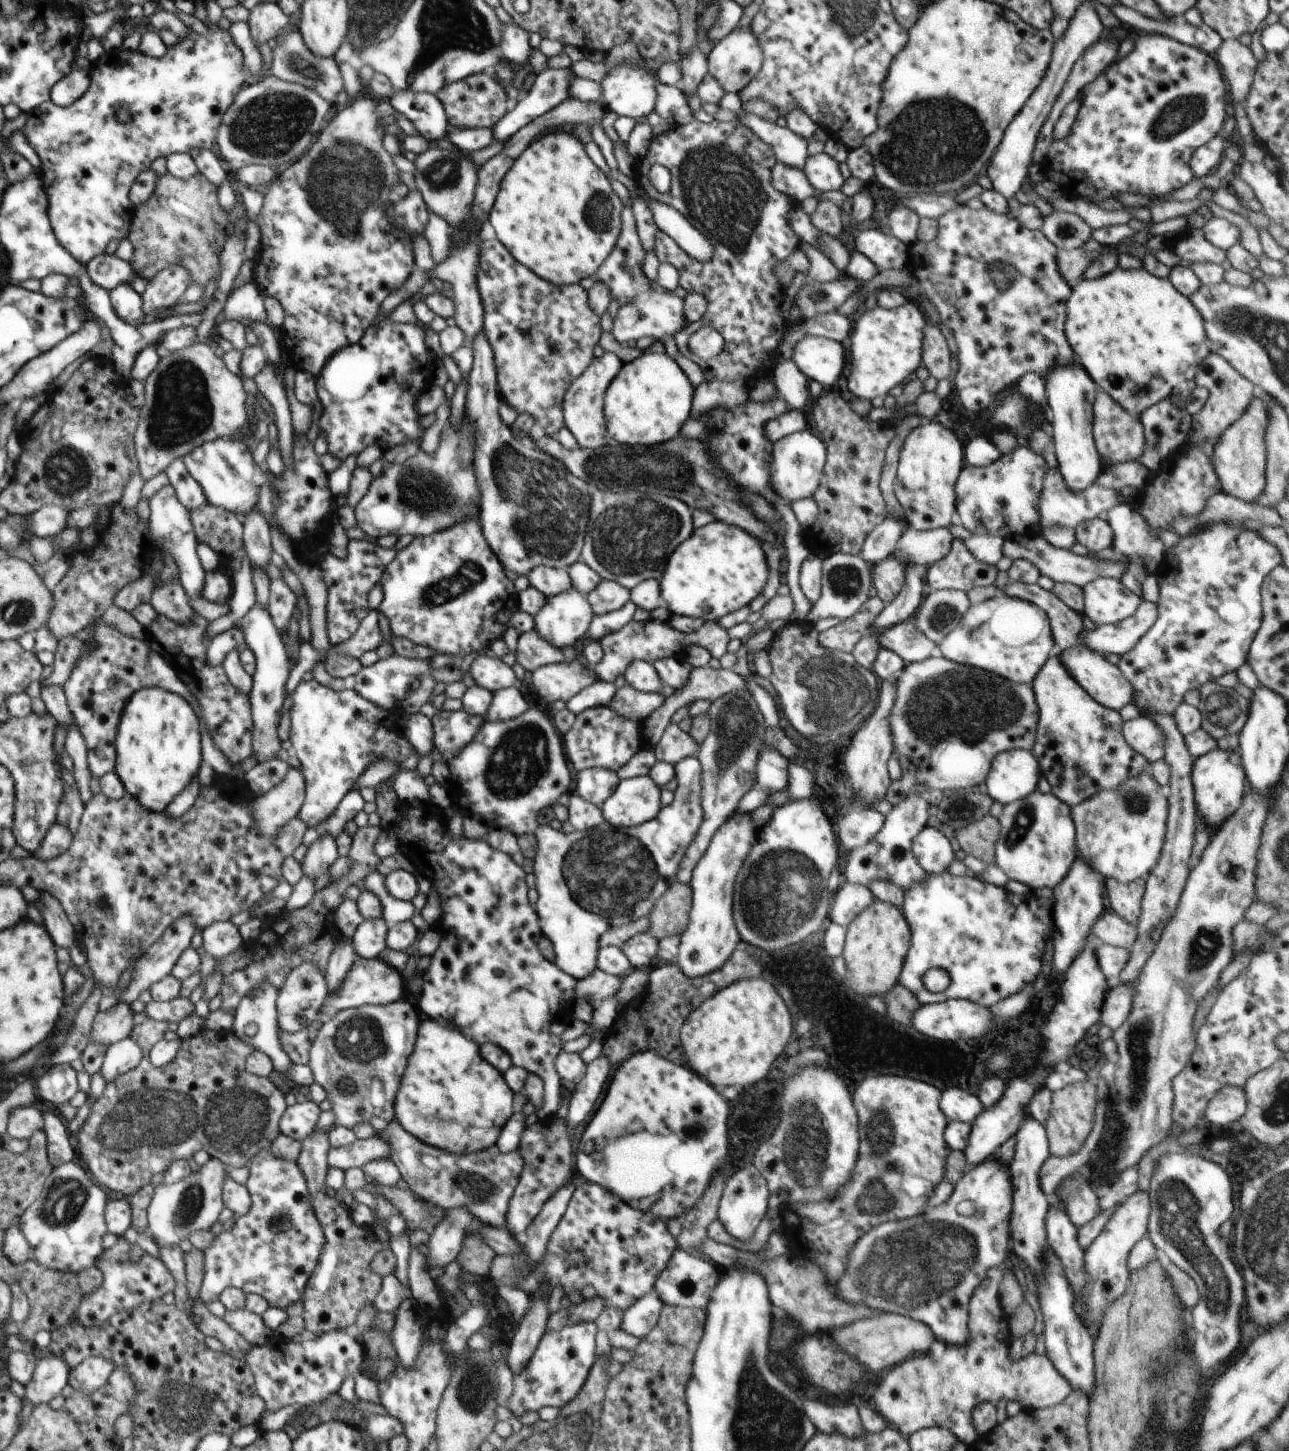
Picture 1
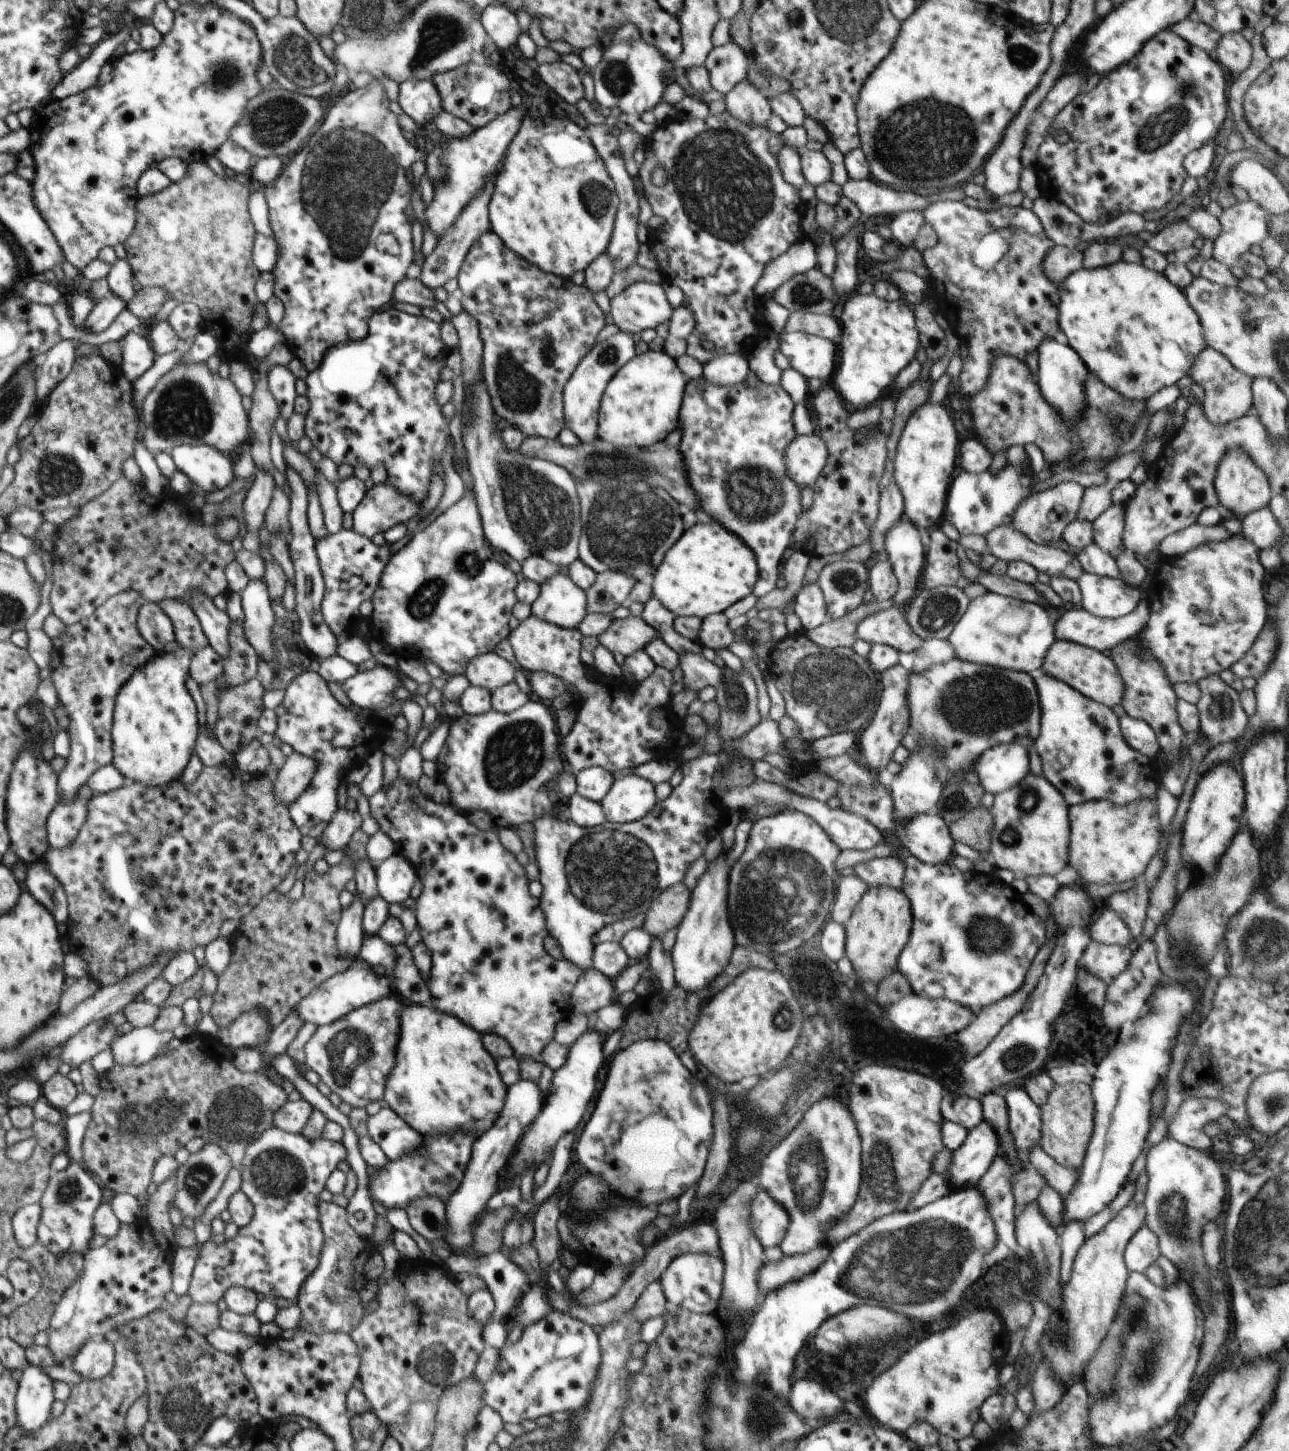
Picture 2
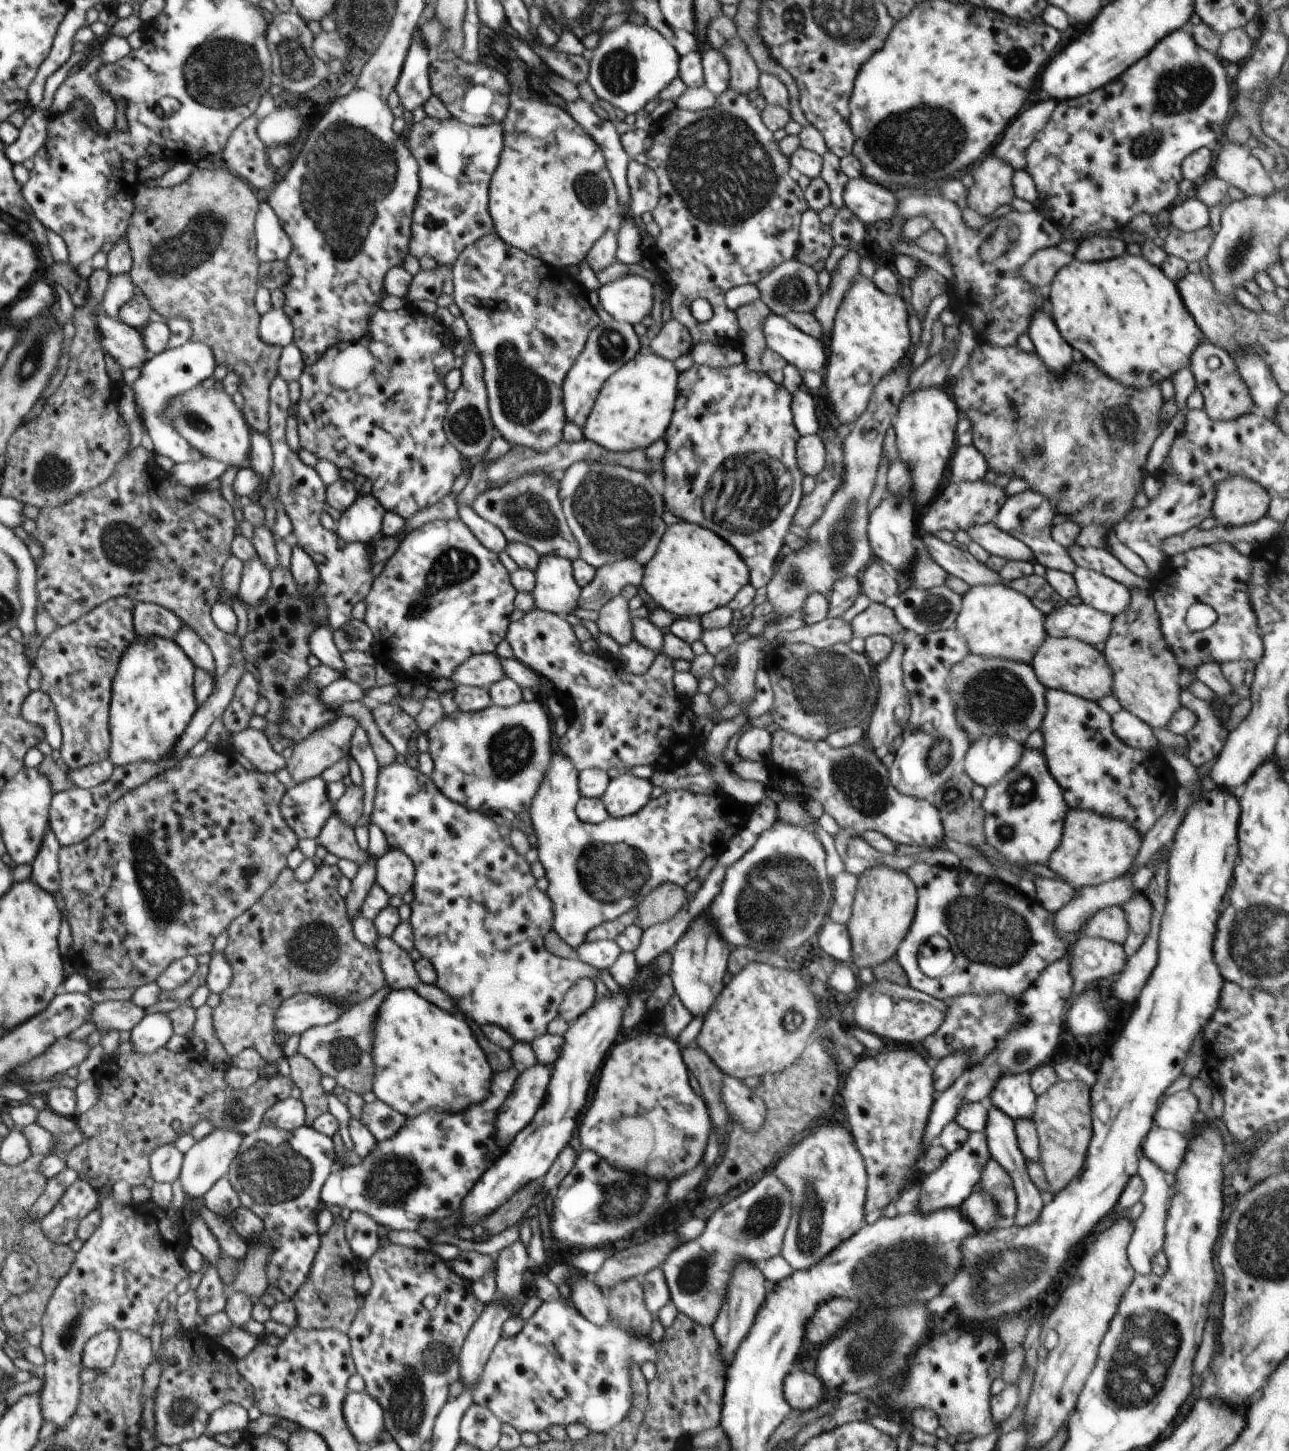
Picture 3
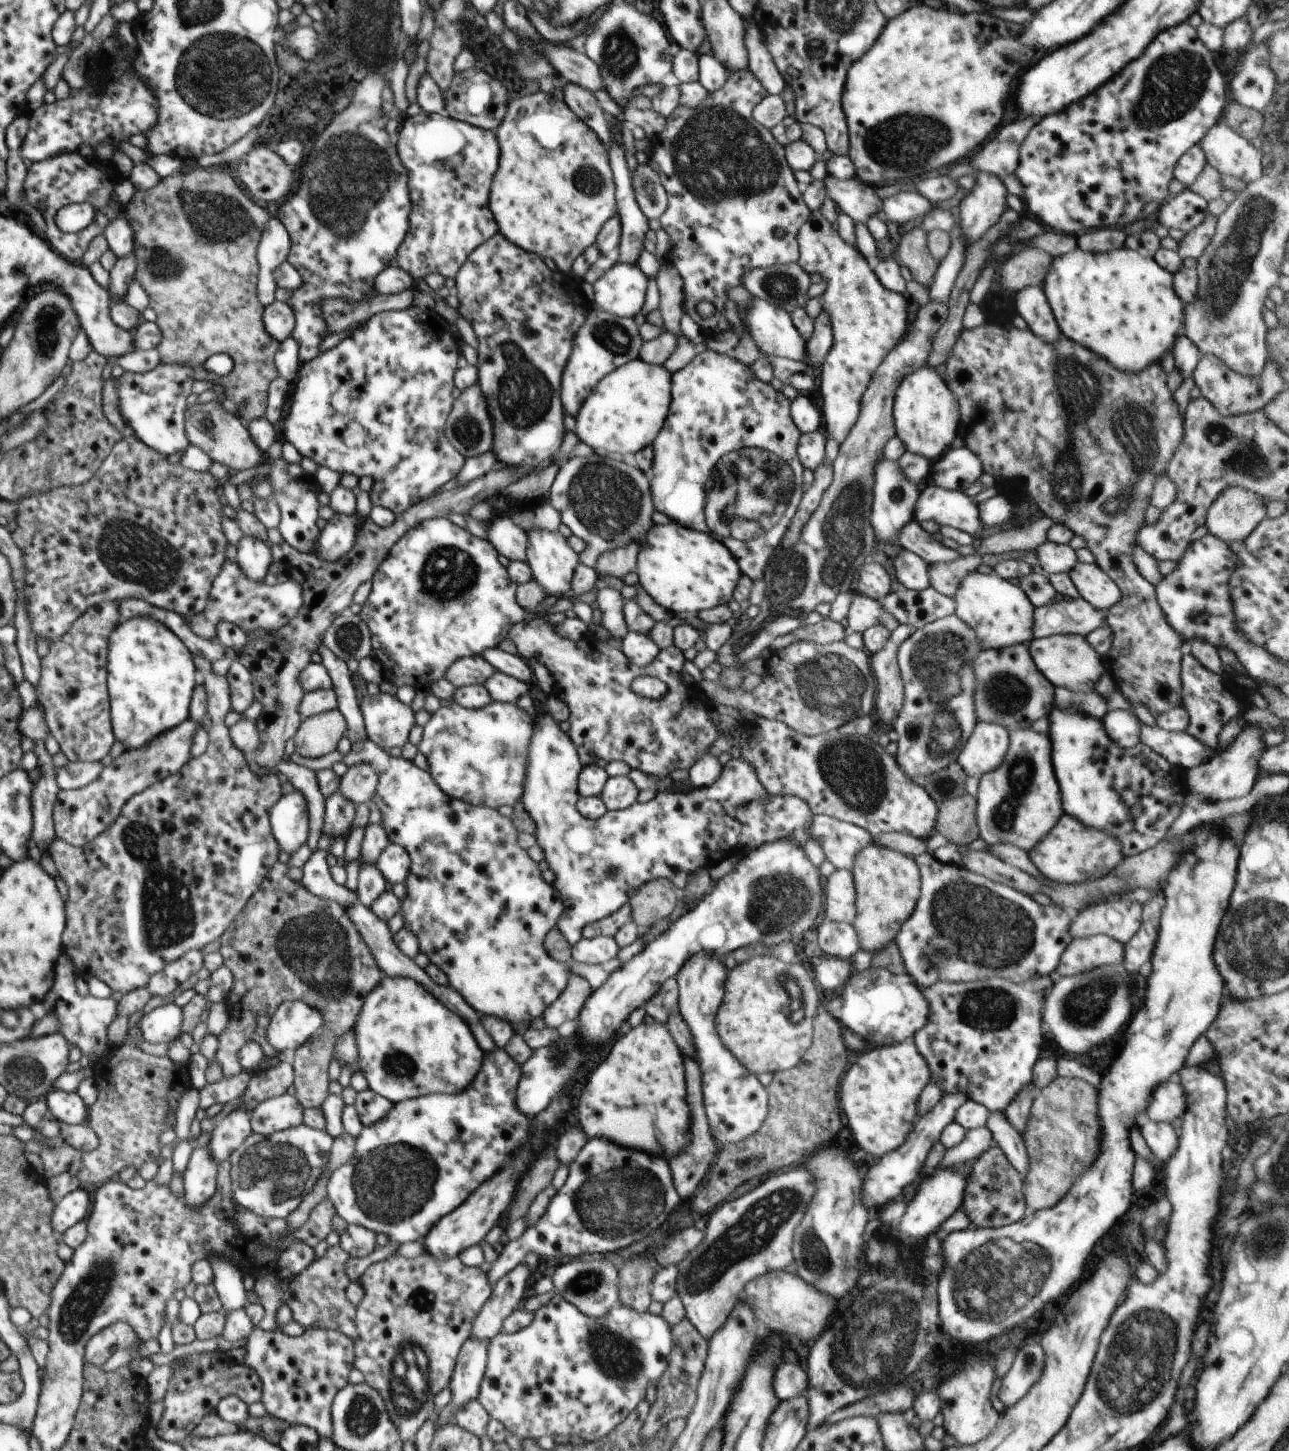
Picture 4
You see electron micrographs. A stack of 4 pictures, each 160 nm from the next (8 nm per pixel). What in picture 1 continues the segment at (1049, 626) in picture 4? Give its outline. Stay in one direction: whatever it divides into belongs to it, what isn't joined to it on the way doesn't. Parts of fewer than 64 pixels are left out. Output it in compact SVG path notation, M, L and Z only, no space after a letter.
M1143 600L1138 610L1122 622L1099 627L1088 624L1081 637L1087 648L1096 653L1116 653L1121 657L1154 626L1158 615L1158 604Z

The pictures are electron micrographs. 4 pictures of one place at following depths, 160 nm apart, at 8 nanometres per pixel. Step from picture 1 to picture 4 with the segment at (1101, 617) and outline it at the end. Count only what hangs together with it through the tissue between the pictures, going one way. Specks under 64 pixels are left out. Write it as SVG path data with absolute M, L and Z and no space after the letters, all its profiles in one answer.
M1078 561L1069 572L1079 596L1105 612L1121 599L1118 585L1096 563Z

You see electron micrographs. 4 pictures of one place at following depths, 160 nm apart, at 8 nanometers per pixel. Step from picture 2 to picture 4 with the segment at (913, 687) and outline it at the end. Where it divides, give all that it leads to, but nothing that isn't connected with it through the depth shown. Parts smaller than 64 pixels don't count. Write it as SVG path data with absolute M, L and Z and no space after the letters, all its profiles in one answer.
M1012 645L1003 649L986 649L973 658L972 670L975 676L973 694L977 722L996 723L1008 732L1017 728L1030 729L1041 718L1048 716L1054 707L1055 686L1037 669L1028 650L1028 645Z

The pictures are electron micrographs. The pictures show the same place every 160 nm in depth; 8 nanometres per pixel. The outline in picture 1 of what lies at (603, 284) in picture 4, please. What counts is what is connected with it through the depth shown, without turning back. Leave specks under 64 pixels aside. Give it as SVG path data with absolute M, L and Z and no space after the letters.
M653 291L648 300L633 300L619 308L618 315L613 322L612 334L616 343L625 345L630 340L638 340L642 336L654 338L655 341L661 341L666 336L674 336L688 325L684 312L684 299L680 298L675 292Z

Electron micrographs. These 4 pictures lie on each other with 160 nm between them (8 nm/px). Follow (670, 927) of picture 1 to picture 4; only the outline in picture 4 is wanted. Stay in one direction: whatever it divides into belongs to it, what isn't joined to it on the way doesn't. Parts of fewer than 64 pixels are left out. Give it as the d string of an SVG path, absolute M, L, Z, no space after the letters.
M657 878L643 884L629 900L631 918L645 931L659 920L666 919L676 908L676 886L665 878Z

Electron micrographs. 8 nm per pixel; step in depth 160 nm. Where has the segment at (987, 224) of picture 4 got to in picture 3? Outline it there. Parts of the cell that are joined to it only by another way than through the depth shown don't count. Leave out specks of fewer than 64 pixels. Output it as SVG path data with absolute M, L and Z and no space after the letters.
M990 154L972 171L974 184L968 189L965 205L973 208L984 221L990 219L999 206L1010 205L1015 197L1012 188L1015 171L1010 163Z

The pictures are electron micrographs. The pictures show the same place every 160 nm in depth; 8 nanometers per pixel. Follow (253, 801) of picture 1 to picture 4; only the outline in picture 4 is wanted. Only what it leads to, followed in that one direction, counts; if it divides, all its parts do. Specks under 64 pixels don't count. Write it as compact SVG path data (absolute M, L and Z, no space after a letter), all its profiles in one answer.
M338 709L308 717L293 736L295 752L302 759L319 759L336 751L346 734L347 722Z

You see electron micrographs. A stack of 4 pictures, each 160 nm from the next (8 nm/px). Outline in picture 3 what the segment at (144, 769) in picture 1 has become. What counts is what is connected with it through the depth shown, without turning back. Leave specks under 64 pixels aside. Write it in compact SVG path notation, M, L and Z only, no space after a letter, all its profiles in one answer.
M157 636L138 637L126 649L118 665L114 684L111 686L113 696L110 706L111 750L109 759L113 765L121 767L142 761L159 763L166 761L173 754L177 740L186 730L198 706L193 689L194 673L195 664L175 640Z

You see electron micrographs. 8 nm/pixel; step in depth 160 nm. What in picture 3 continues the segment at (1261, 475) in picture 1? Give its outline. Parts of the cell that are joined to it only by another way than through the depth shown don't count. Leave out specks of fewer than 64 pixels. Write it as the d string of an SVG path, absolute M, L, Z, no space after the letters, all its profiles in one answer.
M1244 475L1226 477L1224 481L1216 485L1213 509L1211 510L1212 516L1216 517L1219 525L1223 527L1250 524L1267 514L1271 499L1269 492L1266 492L1260 484L1251 478Z

